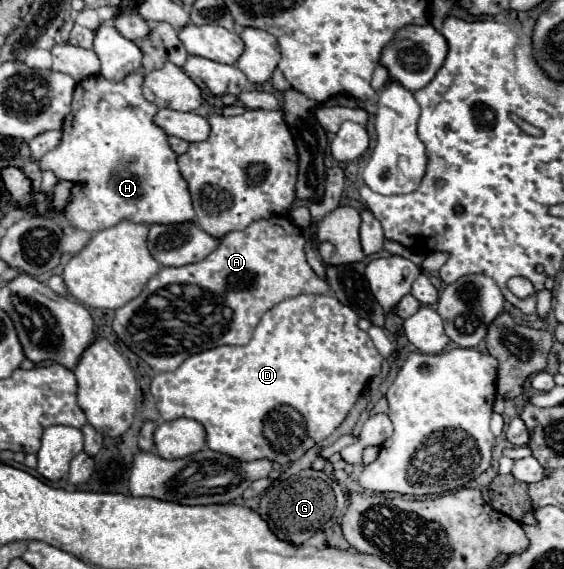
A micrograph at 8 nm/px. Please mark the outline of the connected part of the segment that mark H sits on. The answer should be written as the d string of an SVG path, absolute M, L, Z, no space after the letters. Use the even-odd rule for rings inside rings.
M134 72L122 82L108 82L102 76L78 82L70 116L72 128L62 128L62 142L40 160L40 168L52 170L58 180L76 182L72 202L64 212L74 228L98 232L122 220L146 226L194 220L188 184L178 170L166 132L154 124L158 106L142 96L142 80L144 76Z

